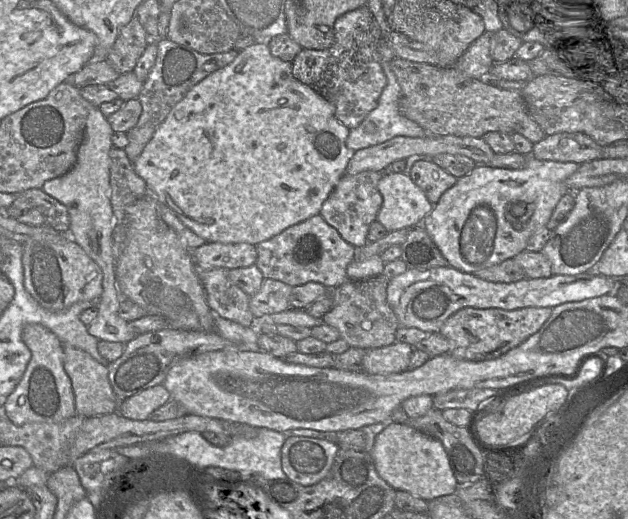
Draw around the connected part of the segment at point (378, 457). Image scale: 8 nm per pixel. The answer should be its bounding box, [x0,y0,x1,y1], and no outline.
[371,422,458,501]

